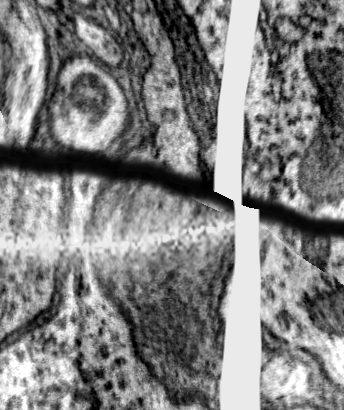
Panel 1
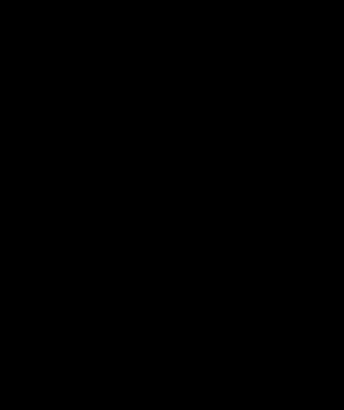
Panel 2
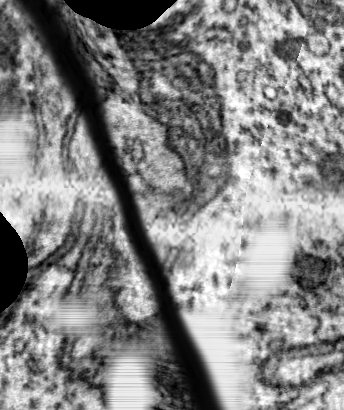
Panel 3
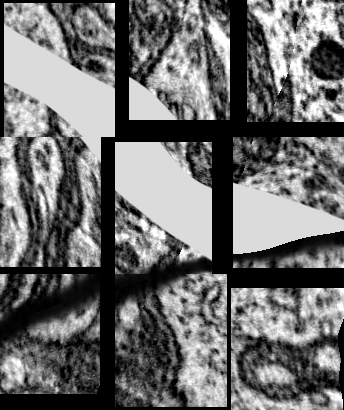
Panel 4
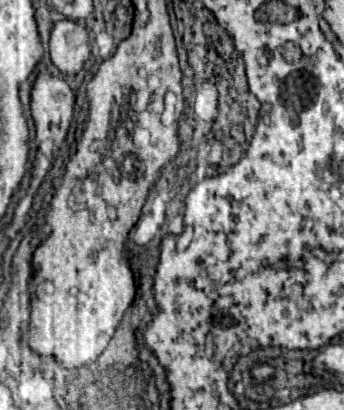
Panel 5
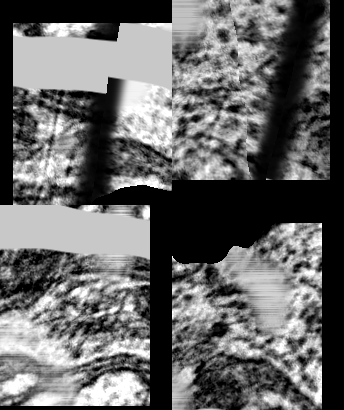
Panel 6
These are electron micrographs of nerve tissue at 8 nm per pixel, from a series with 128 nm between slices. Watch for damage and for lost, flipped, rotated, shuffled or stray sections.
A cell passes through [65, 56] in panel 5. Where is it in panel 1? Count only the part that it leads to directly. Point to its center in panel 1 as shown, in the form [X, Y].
[90, 109]

